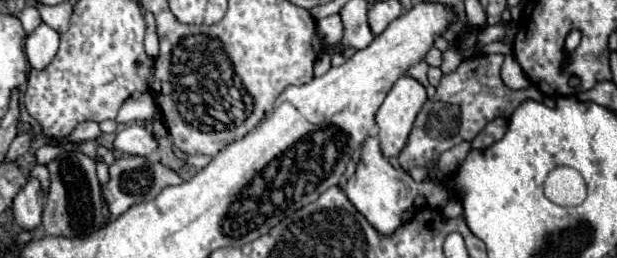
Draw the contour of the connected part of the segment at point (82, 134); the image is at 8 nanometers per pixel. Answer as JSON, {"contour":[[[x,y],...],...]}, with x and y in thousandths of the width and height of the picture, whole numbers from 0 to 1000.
{"contour":[[[135,473],[112,519],[112,543],[138,550],[138,543],[154,543],[160,519],[164,519],[164,504],[157,473]]]}

